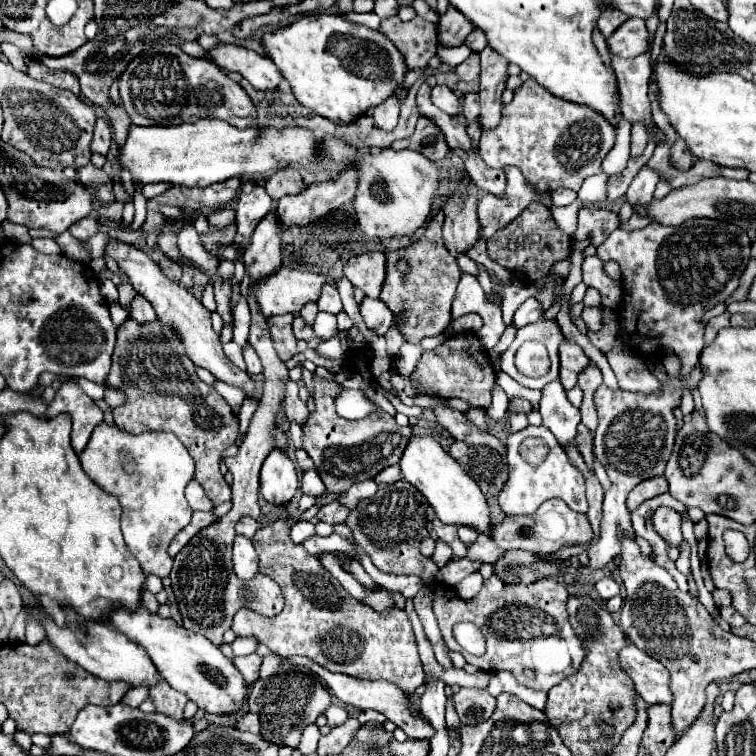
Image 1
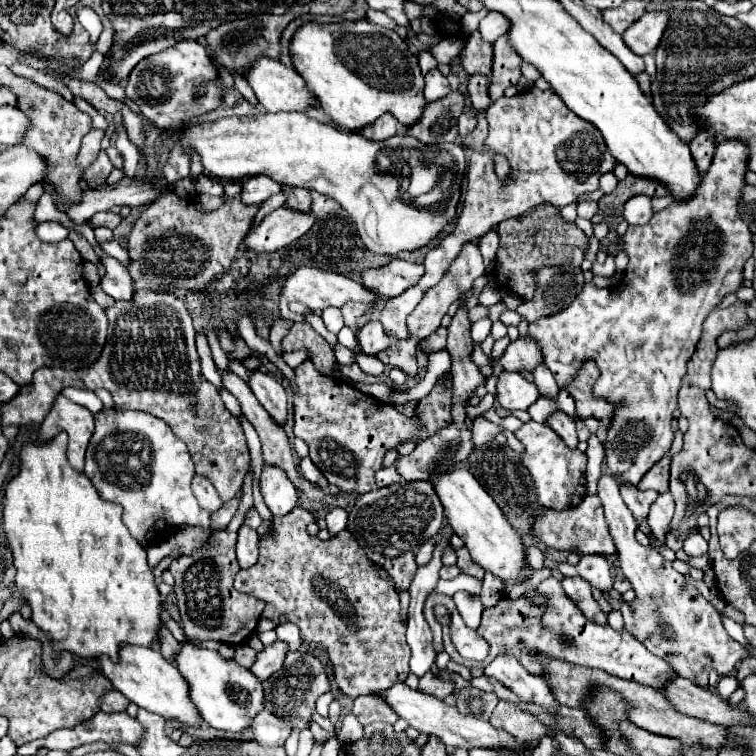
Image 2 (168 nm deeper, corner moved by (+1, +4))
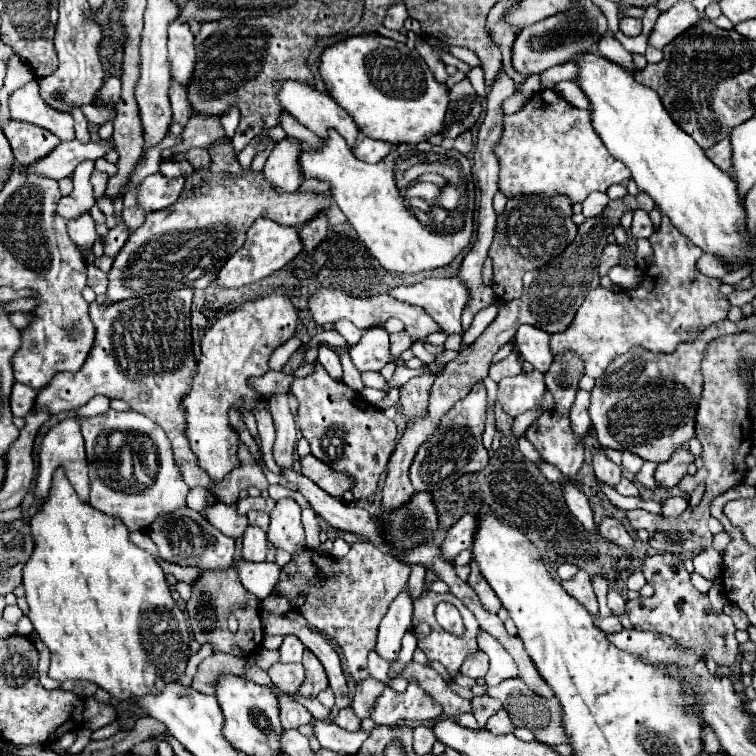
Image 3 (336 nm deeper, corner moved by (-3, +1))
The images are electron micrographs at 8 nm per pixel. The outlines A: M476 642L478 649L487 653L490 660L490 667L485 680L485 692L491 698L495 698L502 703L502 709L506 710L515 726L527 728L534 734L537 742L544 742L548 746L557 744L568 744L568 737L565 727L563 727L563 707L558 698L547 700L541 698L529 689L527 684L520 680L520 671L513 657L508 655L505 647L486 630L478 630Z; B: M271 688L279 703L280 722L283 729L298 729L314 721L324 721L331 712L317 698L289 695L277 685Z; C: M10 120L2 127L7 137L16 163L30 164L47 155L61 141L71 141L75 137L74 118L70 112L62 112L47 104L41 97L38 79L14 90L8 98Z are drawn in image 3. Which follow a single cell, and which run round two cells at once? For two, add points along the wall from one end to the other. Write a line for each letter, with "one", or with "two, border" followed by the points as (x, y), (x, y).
A: two, border (519, 678), (503, 679), (494, 685), (485, 683)
B: two, border (289, 695), (299, 702), (315, 720)
C: two, border (10, 119), (27, 121), (44, 127), (52, 131), (61, 140)

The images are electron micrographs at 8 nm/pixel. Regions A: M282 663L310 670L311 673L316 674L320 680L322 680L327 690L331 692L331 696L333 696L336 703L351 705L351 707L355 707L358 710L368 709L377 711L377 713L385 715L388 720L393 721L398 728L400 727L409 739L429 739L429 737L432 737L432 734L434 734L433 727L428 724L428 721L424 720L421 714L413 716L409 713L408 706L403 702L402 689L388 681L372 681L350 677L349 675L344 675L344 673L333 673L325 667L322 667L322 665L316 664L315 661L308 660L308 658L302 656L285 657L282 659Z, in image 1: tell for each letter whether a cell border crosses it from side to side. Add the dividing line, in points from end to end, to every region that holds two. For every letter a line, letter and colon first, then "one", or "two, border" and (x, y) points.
A: one

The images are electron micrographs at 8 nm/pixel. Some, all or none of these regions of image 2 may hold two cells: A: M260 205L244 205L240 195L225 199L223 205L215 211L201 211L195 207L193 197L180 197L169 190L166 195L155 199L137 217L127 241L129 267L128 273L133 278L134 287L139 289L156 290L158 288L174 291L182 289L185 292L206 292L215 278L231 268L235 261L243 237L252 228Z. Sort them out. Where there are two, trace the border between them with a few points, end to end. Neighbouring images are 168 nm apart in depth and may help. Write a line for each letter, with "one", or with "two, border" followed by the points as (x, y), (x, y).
A: one

